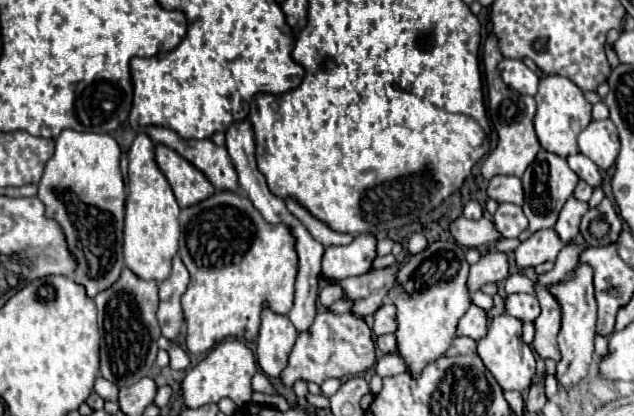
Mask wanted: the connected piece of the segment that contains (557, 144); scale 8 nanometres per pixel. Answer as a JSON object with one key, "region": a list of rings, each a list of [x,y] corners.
{"region":[[[551,75],[551,77],[541,79],[535,101],[537,101],[535,131],[537,131],[537,139],[541,147],[559,157],[577,153],[579,151],[577,135],[591,123],[591,103],[585,99],[583,91],[567,77]]]}

